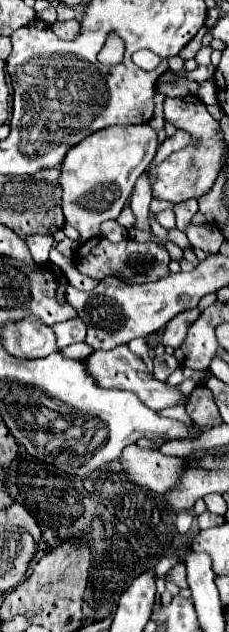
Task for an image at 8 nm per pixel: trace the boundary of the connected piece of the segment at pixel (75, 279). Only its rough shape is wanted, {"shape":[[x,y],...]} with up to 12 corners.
{"shape":[[51,249],[49,261],[61,269],[69,285],[91,291],[97,281],[81,275],[73,259]]}

